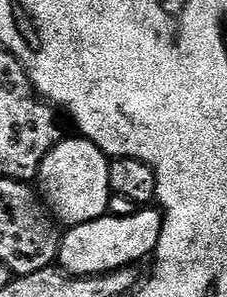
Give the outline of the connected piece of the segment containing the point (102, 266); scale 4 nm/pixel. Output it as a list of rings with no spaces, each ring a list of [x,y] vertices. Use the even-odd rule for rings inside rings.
[[[139,208],[133,215],[120,218],[104,216],[80,226],[70,227],[62,235],[59,244],[58,265],[66,270],[68,275],[77,278],[135,266],[146,254],[147,257],[154,255],[162,227],[162,213],[155,208]]]

